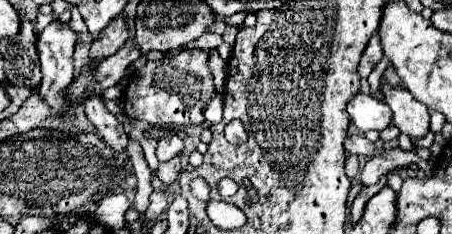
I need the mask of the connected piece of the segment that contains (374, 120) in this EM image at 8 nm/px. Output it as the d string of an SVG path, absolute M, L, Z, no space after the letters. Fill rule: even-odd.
M360 92L348 102L348 114L362 132L382 132L392 124L392 110L388 108L388 104Z

